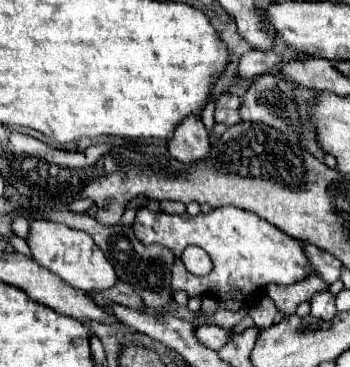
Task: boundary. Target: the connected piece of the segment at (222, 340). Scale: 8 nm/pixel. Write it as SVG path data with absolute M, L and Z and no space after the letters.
M215 324L197 328L199 342L203 342L207 348L213 348L213 350L219 350L223 344L227 344L229 336L231 336L231 330L225 330L225 328L215 326Z

